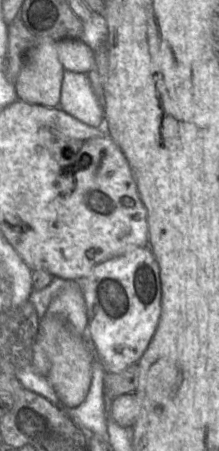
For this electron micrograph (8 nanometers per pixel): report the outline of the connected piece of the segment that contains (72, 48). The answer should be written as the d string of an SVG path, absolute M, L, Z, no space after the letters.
M78 38L55 41L55 46L66 71L86 74L95 65L95 51Z

